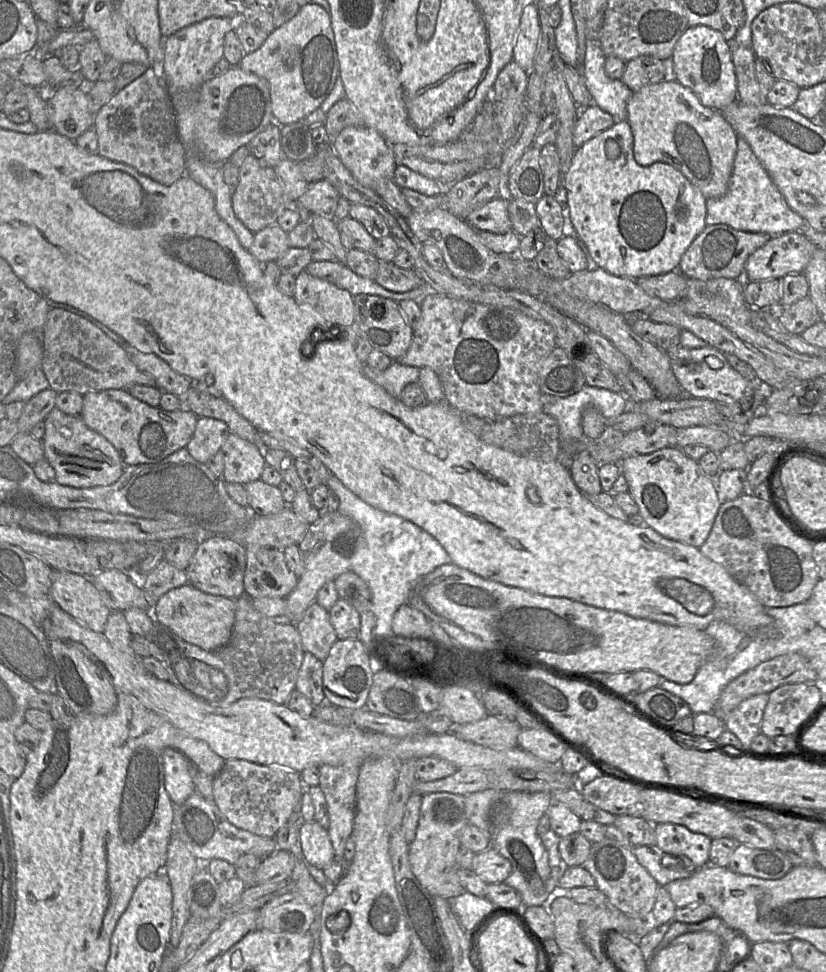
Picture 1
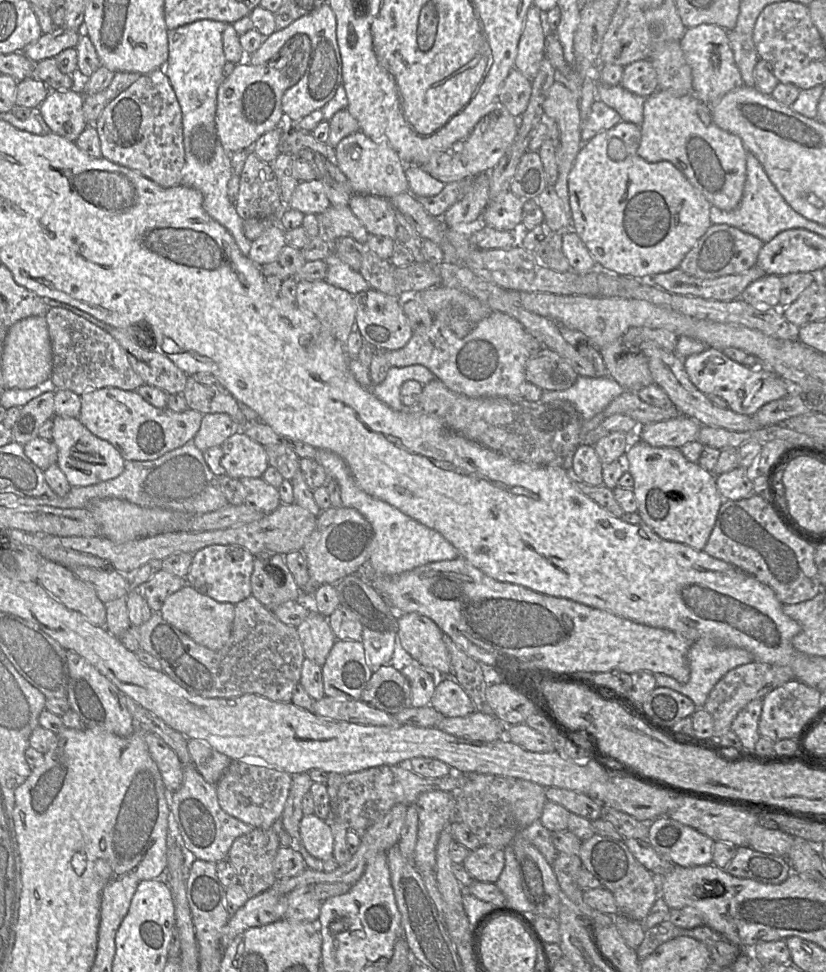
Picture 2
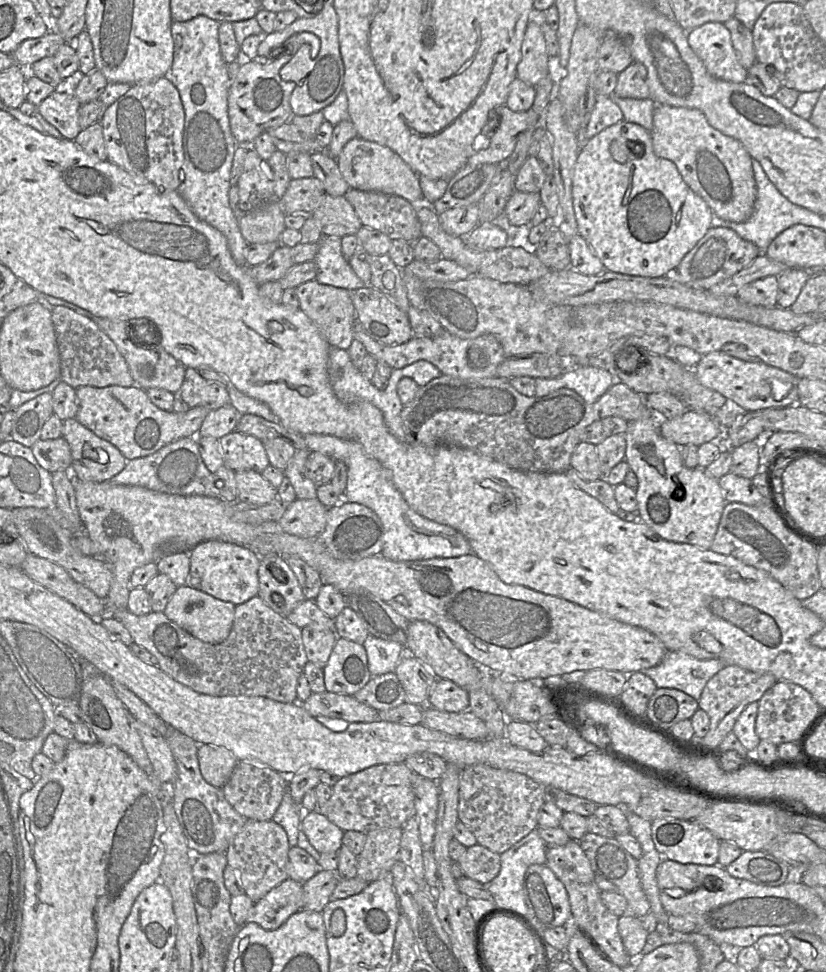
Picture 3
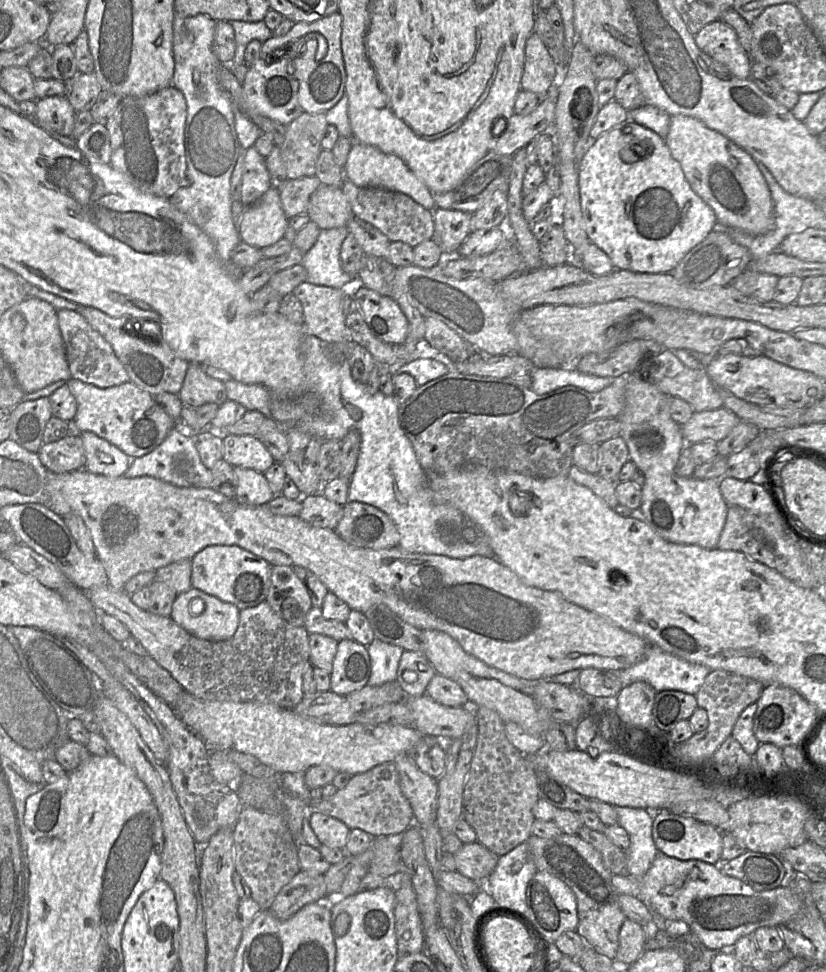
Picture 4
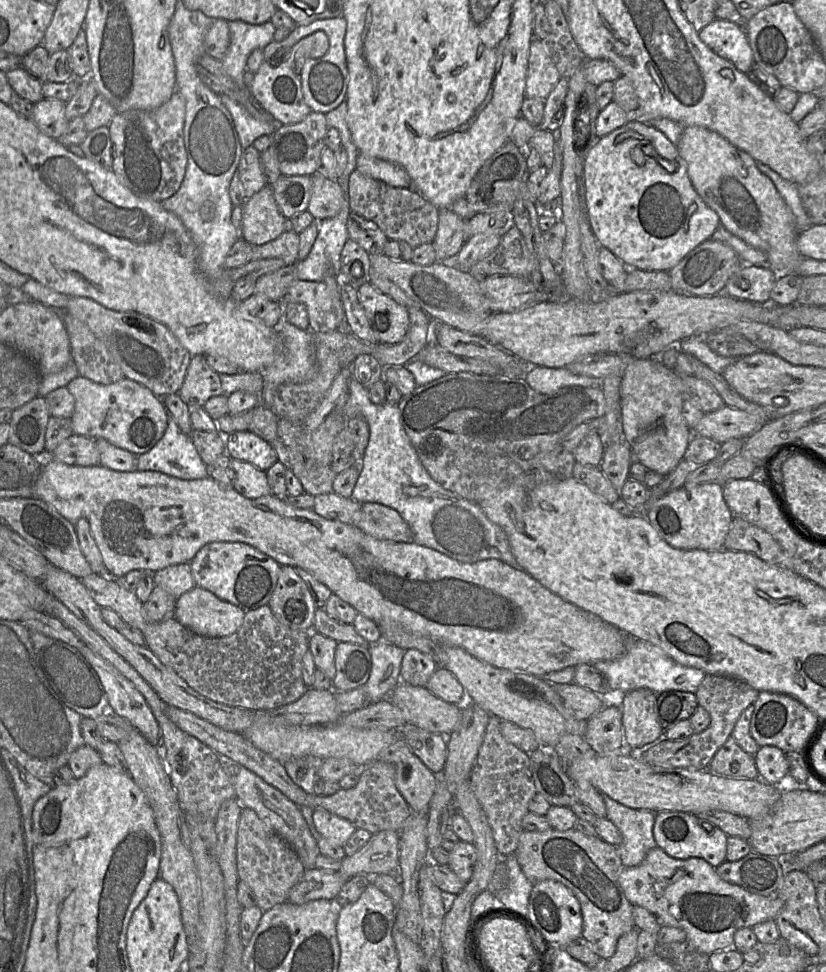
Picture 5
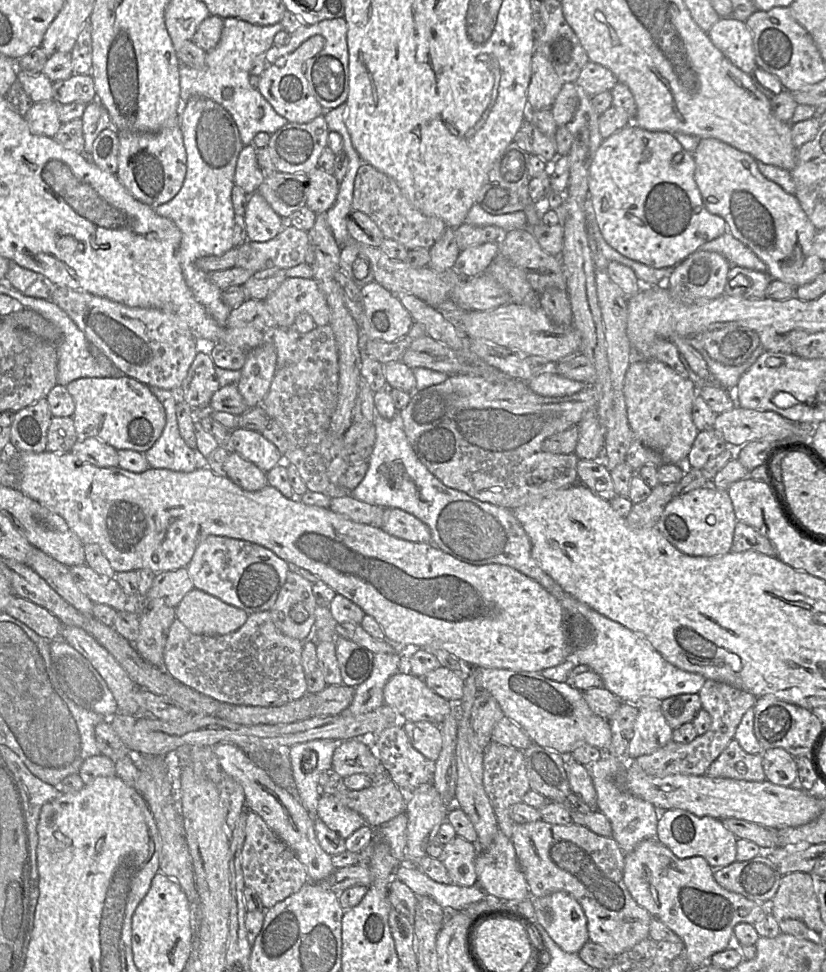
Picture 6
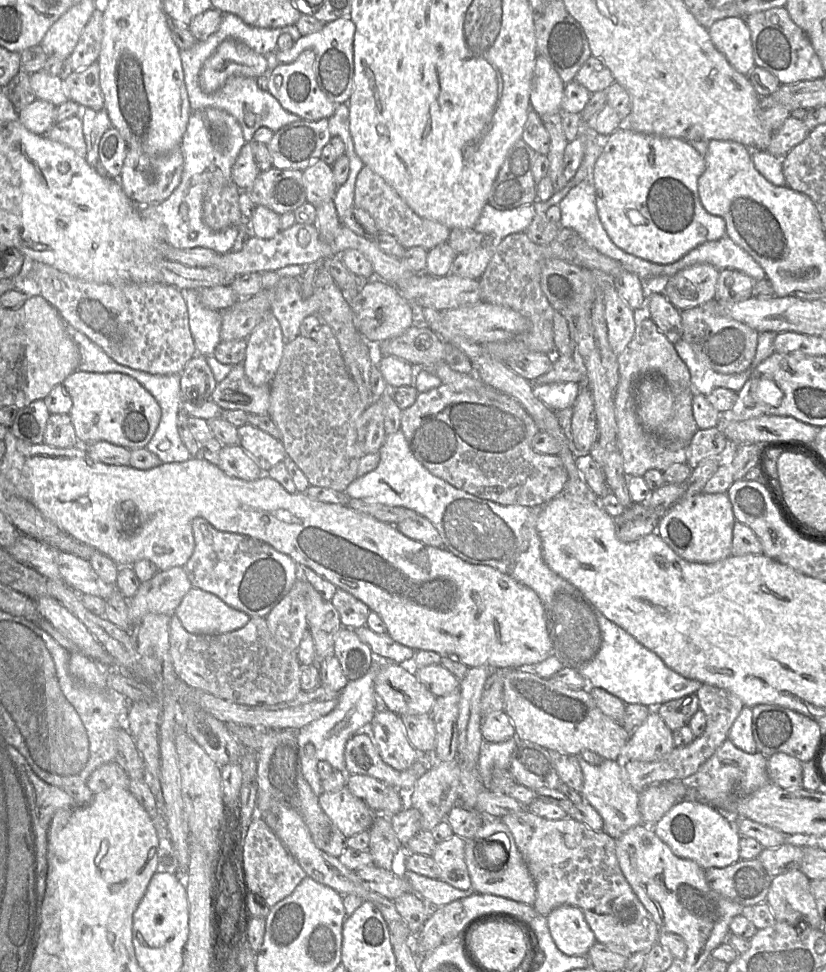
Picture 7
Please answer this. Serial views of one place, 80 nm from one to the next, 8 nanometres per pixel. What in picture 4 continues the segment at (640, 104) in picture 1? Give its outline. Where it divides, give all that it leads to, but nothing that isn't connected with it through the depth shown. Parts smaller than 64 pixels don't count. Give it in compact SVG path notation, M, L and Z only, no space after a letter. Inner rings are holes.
M684 115L671 116L669 131L664 140L672 157L680 163L692 190L711 207L719 223L751 235L762 235L772 229L774 209L771 193L756 161L748 152L700 120Z

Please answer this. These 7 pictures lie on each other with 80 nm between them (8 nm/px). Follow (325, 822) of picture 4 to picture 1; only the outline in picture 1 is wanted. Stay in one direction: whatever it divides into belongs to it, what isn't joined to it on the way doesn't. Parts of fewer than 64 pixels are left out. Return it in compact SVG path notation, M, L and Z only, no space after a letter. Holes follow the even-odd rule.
M315 820L302 824L299 843L306 861L316 868L324 870L335 859L328 829Z

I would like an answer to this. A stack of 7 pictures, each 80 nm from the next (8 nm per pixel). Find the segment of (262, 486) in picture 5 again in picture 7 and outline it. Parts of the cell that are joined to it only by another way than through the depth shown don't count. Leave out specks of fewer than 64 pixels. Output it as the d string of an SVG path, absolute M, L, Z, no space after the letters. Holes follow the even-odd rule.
M223 445L219 452L218 467L228 476L253 481L264 473L239 445Z

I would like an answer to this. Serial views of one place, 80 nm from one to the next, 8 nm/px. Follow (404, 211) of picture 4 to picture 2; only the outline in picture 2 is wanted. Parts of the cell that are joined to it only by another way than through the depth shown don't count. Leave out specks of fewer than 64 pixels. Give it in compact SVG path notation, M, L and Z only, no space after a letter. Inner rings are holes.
M352 194L349 207L368 233L396 241L395 208L390 199L373 195Z

